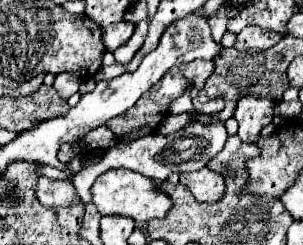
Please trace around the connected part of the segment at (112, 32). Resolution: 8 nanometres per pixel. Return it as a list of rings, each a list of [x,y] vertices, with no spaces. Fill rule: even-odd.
[[[122,20],[122,22],[114,24],[114,26],[106,26],[106,28],[104,28],[102,42],[104,42],[106,50],[114,52],[118,46],[122,46],[122,44],[126,44],[126,42],[130,40],[132,32],[134,32],[134,24]]]

